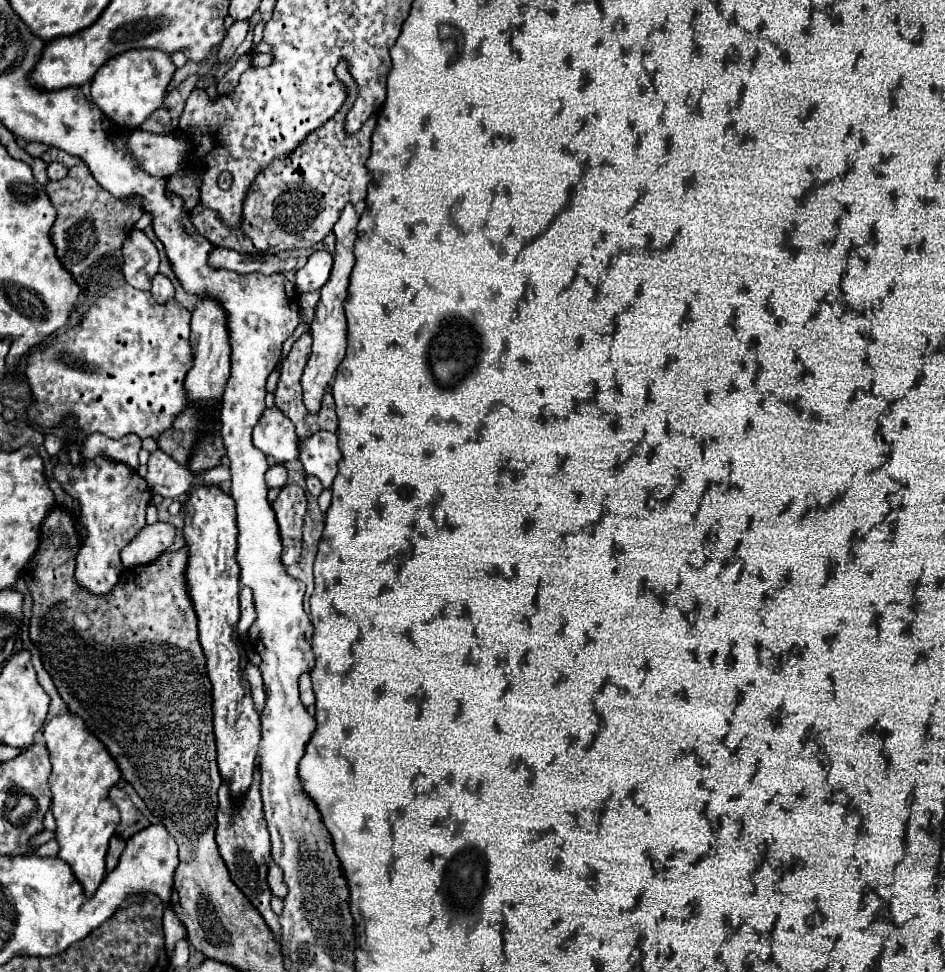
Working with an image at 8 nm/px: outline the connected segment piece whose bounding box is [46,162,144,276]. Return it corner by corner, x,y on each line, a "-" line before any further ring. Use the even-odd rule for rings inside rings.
84,162
72,166
66,178
48,182
46,192
58,212
58,218
50,232
56,246
56,256
74,276
80,276
96,258
104,256
106,252
120,250
136,220
140,220
140,216
144,214
140,196
134,194
126,200
112,196
92,178

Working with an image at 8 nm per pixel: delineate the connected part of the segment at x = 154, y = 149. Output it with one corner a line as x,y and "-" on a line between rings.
134,130
126,148
140,164
144,172
158,178
170,178
172,172
178,172
186,164
188,156
188,138
184,134
150,134
144,130

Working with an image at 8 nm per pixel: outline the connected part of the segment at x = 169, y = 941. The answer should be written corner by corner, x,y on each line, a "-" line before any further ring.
166,908
166,912
164,912
164,934
166,934
166,950
168,950
168,954
174,950
174,944
178,940
186,938
184,924
180,924
180,920
176,920
176,914
172,912
172,908

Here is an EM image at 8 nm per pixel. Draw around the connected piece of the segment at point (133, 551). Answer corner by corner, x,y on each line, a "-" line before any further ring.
166,522
150,524
142,528
138,536
122,550
122,564
126,568
150,564
174,544
174,538
176,538
174,524
166,524

